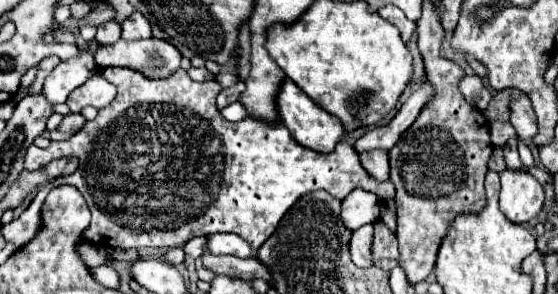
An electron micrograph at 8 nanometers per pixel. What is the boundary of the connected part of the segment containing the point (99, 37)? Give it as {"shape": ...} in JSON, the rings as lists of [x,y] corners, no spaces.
{"shape":[[[108,21],[108,23],[100,25],[98,31],[96,31],[96,41],[100,45],[112,45],[118,39],[120,39],[120,25],[114,23],[114,21]]]}

